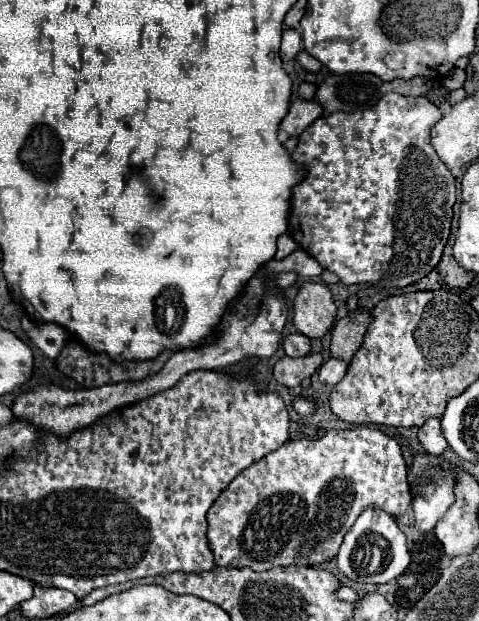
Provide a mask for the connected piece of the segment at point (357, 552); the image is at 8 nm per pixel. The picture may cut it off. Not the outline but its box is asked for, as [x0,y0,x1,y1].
[337,506,409,584]

